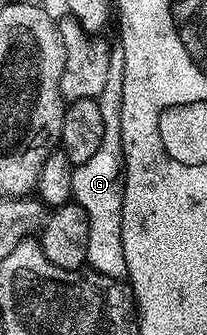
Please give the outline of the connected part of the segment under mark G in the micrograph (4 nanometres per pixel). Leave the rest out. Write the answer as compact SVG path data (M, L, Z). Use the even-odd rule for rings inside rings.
M120 47L109 48L107 82L103 85L103 94L97 97L99 110L103 114L103 142L99 150L87 162L73 169L73 200L83 210L87 210L89 233L87 234L87 264L92 271L109 276L112 280L124 281L129 275L127 258L123 258L123 194L125 193L125 143L121 137L121 111L123 110L123 54Z

